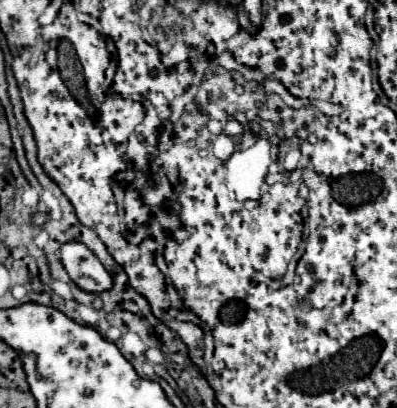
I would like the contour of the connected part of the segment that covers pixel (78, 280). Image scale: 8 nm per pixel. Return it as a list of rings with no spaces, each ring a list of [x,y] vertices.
[[[79,241],[61,245],[61,263],[69,273],[71,281],[85,291],[101,293],[111,287],[111,275],[105,271],[101,261]]]

